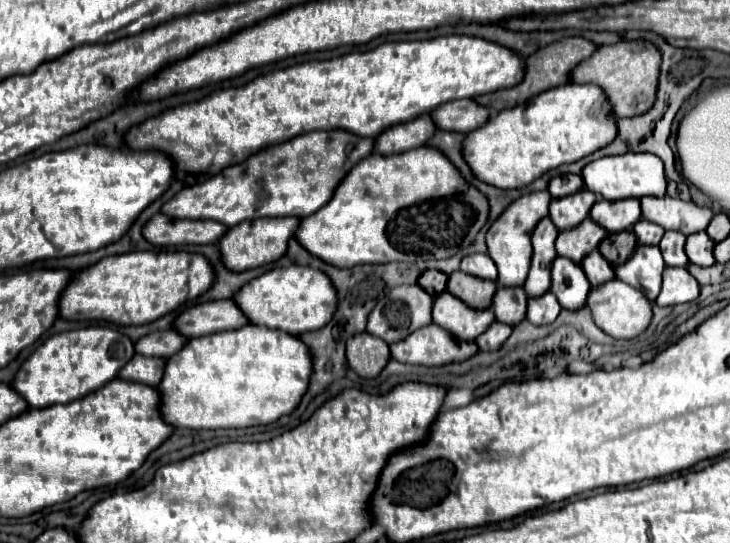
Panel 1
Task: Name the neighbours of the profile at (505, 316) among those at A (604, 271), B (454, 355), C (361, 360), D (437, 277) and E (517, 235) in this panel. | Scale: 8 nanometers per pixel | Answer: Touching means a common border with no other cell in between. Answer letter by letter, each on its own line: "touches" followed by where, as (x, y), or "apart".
A: apart
B: apart
C: apart
D: apart
E: touches (511, 287)

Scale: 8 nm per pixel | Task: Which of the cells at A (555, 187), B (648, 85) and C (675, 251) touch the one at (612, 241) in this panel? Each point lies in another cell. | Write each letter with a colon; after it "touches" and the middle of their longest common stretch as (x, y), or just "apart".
A: apart
B: apart
C: apart

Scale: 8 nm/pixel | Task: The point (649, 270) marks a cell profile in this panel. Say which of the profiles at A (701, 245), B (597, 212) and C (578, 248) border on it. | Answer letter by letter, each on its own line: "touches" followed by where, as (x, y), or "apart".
A: apart
B: apart
C: apart

